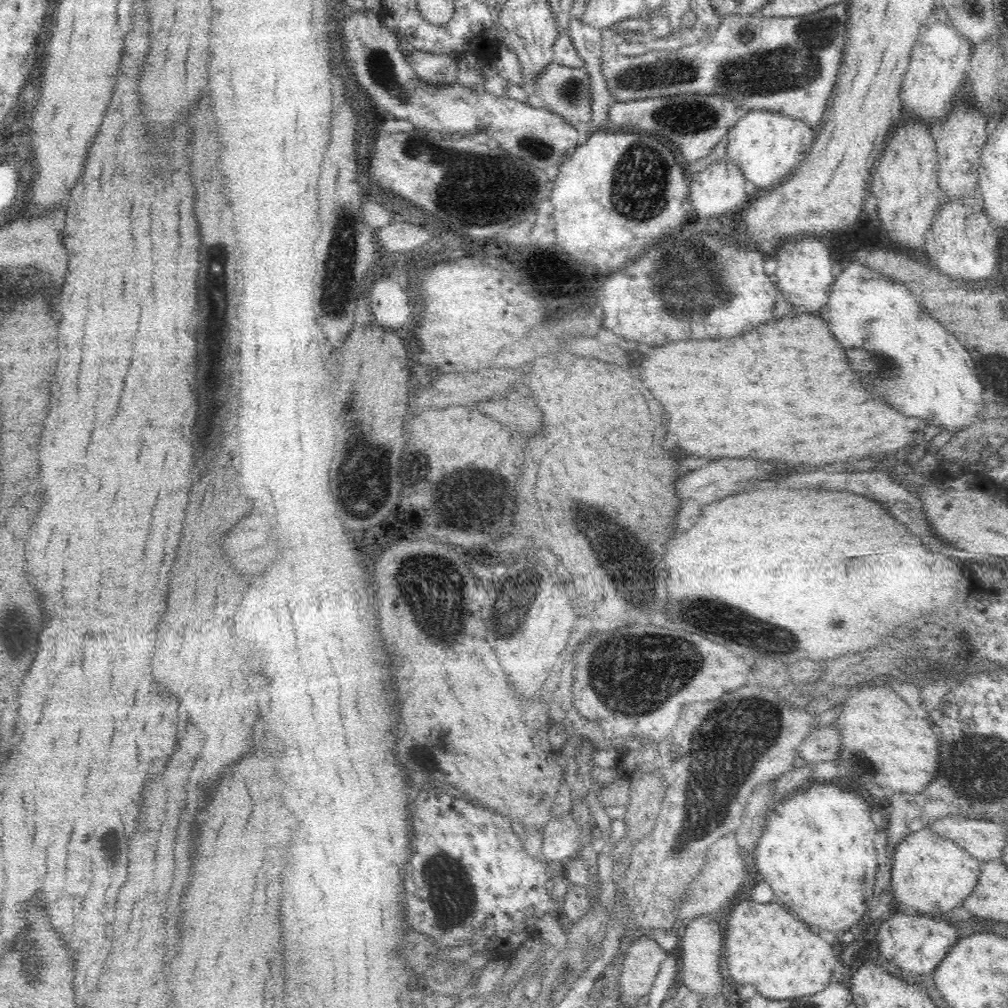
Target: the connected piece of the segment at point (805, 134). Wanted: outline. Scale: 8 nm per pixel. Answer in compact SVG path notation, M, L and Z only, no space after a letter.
M752 110L742 114L741 119L729 130L727 139L726 155L742 169L745 179L754 182L758 188L768 188L792 174L794 168L806 158L814 132L812 127L797 118L767 110Z

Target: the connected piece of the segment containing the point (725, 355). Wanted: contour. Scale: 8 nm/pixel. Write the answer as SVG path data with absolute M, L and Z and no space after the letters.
M796 316L794 320L784 318L778 320L770 326L758 326L748 334L736 336L736 338L718 338L718 340L688 340L688 342L672 342L666 346L654 346L652 352L646 356L638 358L638 370L644 380L644 384L652 390L652 396L660 400L664 406L664 416L666 416L666 428L668 434L676 436L676 448L684 456L710 456L710 458L742 458L742 460L772 460L780 462L788 468L798 468L802 470L804 464L816 466L816 464L834 464L834 462L848 462L850 458L870 458L870 456L886 455L904 449L906 446L915 445L926 438L929 422L922 422L918 418L906 418L898 412L894 412L890 406L880 404L880 400L874 400L870 394L864 392L864 388L858 382L858 376L850 368L842 346L830 336L828 326L822 318L818 316Z

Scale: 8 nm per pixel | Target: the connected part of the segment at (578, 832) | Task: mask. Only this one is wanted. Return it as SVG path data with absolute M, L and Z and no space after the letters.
M571 813L564 818L548 821L542 834L542 856L547 862L554 862L561 867L569 858L582 853L595 832L593 827L578 824Z

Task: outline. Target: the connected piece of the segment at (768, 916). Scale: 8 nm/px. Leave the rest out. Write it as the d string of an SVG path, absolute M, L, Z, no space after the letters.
M744 900L734 906L726 926L728 942L724 938L723 965L726 970L728 964L728 970L738 984L752 984L758 994L774 1000L809 997L830 984L830 972L836 962L834 948L804 922L798 922L788 914L780 904L756 904Z

